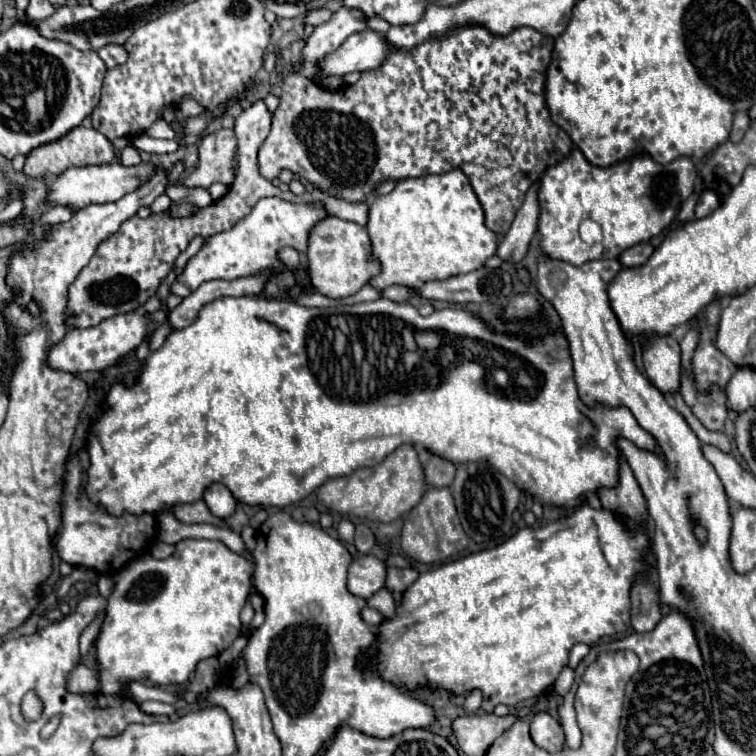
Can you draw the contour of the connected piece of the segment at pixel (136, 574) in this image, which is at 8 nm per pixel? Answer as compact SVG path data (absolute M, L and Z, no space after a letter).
M185 538L175 546L175 552L165 560L157 560L153 556L141 556L141 558L135 558L133 562L127 562L115 574L115 590L109 596L109 606L105 610L105 620L103 620L103 624L99 628L99 634L95 638L95 670L97 670L99 692L101 694L121 694L121 690L131 682L151 682L155 686L183 686L183 684L187 684L189 676L195 670L199 660L221 654L241 634L243 626L241 626L241 620L239 620L239 612L241 612L241 608L243 608L243 604L249 596L249 590L251 590L251 576L253 576L253 564L247 562L243 556L235 554L233 550L229 550L221 540Z

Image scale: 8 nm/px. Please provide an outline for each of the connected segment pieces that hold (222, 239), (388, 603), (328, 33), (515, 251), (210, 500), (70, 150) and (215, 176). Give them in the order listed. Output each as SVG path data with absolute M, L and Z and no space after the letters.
M261 198L255 204L255 208L251 210L251 214L247 218L243 218L239 224L235 224L229 232L221 232L221 234L215 234L205 240L203 248L187 262L181 276L171 286L171 292L185 298L207 280L215 280L215 278L235 280L241 276L251 276L261 270L273 268L273 270L277 270L277 274L267 282L261 296L279 298L279 292L295 286L297 280L285 268L285 264L277 260L277 250L283 246L307 246L313 226L327 216L329 214L321 202L295 204L295 202L287 202L281 198Z
M383 588L381 592L377 592L375 596L369 598L369 606L371 608L381 608L381 612L387 616L387 618L395 618L395 604L393 604L393 596Z
M339 8L329 22L317 26L315 32L307 38L307 44L301 54L299 74L313 80L317 74L317 62L325 54L335 52L351 34L363 30L367 30L367 16L361 14L361 10Z
M539 180L527 190L521 210L517 212L509 232L505 234L505 238L497 248L497 256L501 256L505 262L519 262L527 254L529 242L537 232L537 222L541 212L537 192L539 192Z
M213 484L205 490L203 502L209 506L209 512L217 518L229 518L235 512L235 498L223 484Z
M75 126L65 138L59 138L57 142L47 142L45 146L37 146L37 150L31 150L25 156L25 168L23 172L31 178L43 178L43 176L59 176L63 170L69 166L89 166L89 164L105 164L115 158L111 142L97 130L85 128L85 126Z
M221 128L221 130L213 132L213 134L207 134L199 142L199 164L197 164L197 170L193 174L185 176L181 180L181 184L187 186L187 188L209 188L213 182L231 184L233 178L235 178L235 162L233 162L235 150L237 150L237 140L233 129Z

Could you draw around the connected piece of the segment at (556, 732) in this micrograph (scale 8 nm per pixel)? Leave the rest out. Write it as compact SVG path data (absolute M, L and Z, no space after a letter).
M537 712L531 720L531 738L539 748L551 754L561 752L565 748L565 734L561 724L547 712Z

